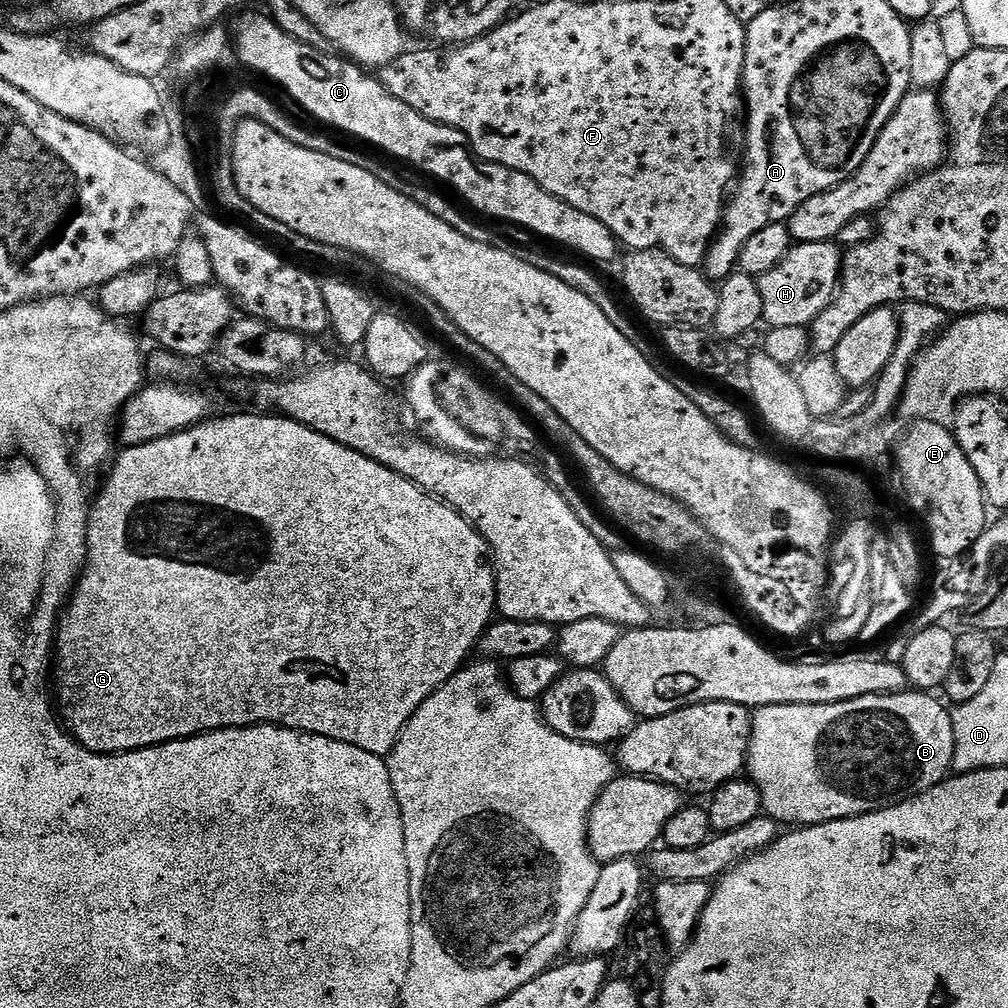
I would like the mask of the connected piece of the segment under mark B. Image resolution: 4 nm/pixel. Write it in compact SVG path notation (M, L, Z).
M905 690L894 694L866 694L862 698L850 698L846 702L833 704L771 704L755 709L752 712L752 737L748 747L746 772L760 792L763 815L780 826L807 826L849 820L852 816L876 812L879 808L888 808L891 804L908 800L949 779L954 762L954 722L951 711L947 707L944 709L945 701L935 700L932 696L935 695L924 690Z

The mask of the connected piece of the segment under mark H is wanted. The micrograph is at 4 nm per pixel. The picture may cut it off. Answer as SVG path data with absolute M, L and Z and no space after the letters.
M833 241L797 243L786 258L758 283L762 294L763 323L769 329L784 326L807 327L830 304L839 287L843 251Z

